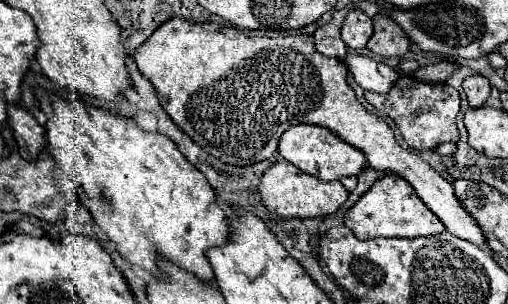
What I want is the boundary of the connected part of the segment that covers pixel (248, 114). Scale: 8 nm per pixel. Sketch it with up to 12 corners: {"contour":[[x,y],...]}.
{"contour":[[171,18],[135,50],[221,162],[319,124],[487,248],[453,184],[357,102],[313,36]]}

